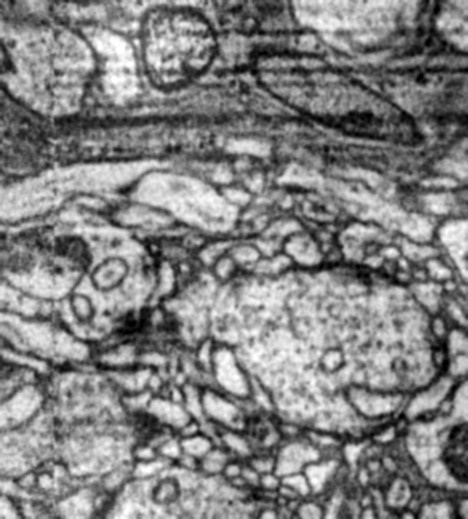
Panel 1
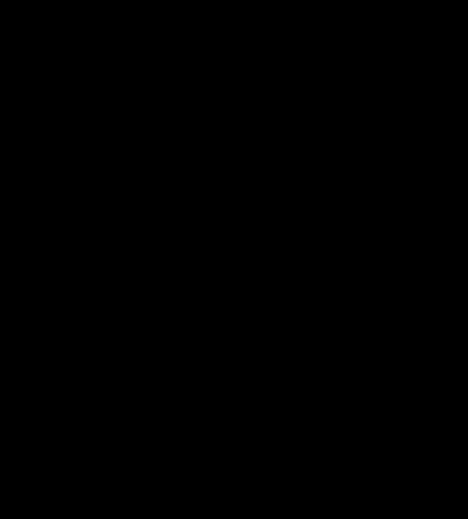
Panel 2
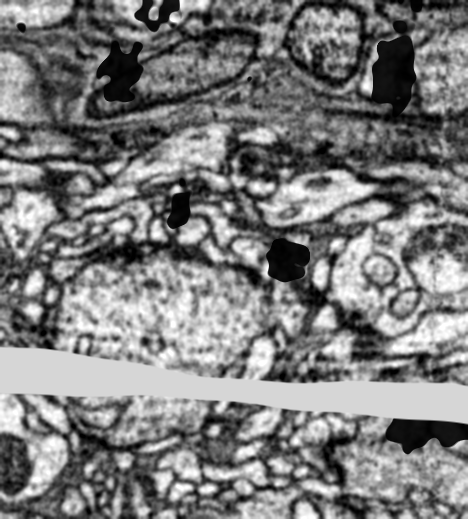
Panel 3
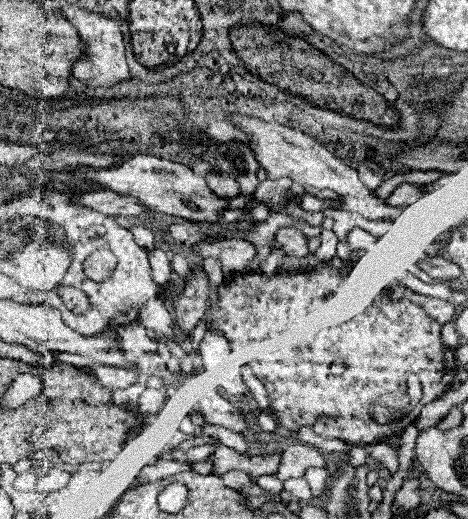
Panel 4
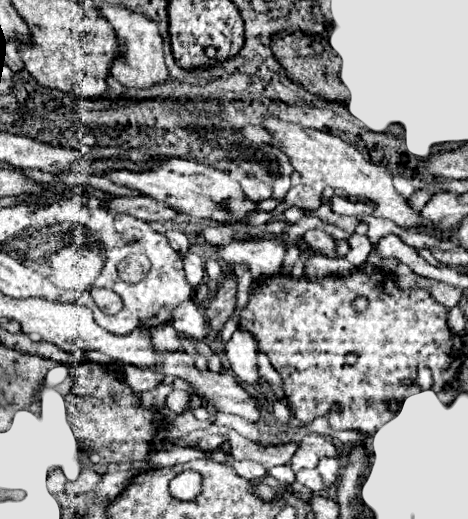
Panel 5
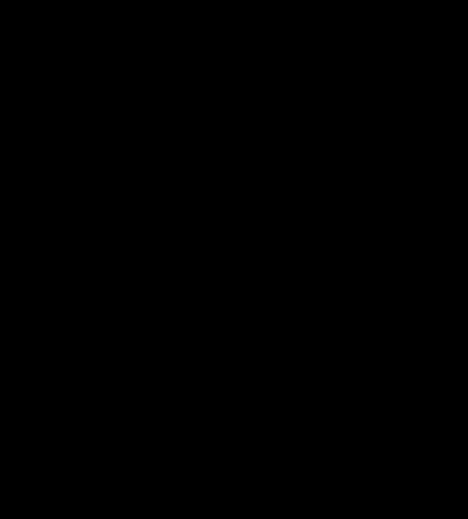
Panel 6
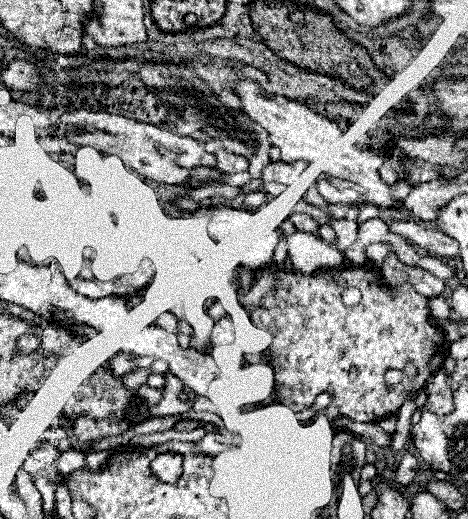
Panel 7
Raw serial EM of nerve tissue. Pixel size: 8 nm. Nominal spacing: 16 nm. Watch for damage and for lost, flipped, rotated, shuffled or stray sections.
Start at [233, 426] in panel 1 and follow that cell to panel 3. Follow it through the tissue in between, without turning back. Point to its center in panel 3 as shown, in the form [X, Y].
[261, 424]

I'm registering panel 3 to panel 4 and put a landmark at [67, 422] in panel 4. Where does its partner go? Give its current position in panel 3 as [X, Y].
[400, 460]

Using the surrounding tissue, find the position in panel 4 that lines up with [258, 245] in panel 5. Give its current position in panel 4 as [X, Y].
[227, 243]

